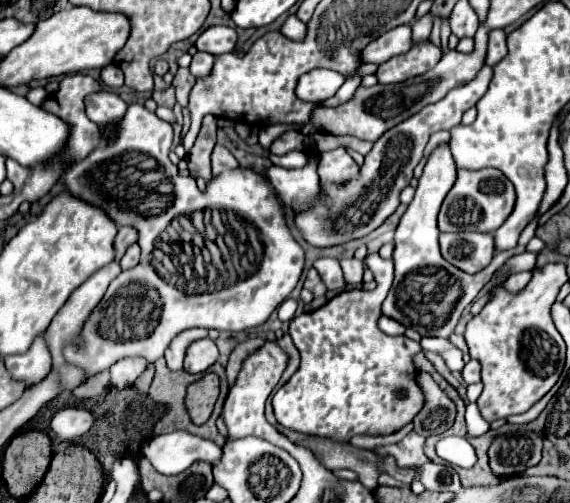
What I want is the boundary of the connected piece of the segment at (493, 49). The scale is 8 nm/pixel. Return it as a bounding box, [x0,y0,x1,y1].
[486,29,506,65]

